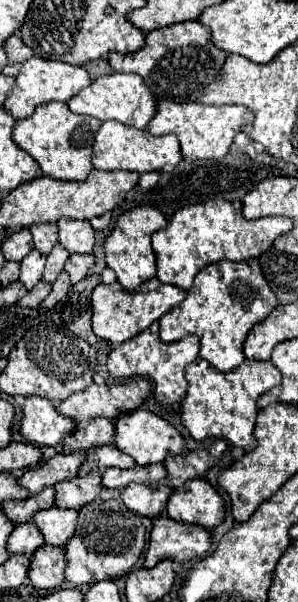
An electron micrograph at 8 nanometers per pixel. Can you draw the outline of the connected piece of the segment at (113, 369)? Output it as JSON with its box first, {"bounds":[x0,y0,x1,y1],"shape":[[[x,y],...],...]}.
{"bounds":[108,322,200,404],"shape":[[[152,322],[144,332],[140,332],[136,338],[126,340],[124,344],[116,346],[108,354],[108,372],[114,378],[130,378],[130,376],[144,376],[152,382],[152,396],[158,404],[174,404],[180,402],[186,394],[186,378],[184,368],[192,360],[196,360],[200,350],[200,342],[196,336],[188,336],[180,342],[162,342],[158,338],[158,322]]]}

